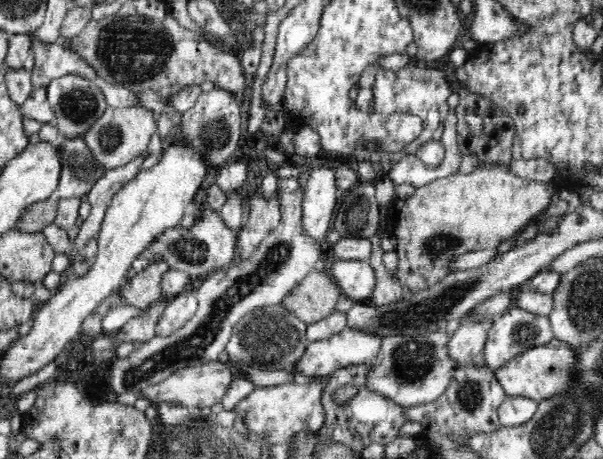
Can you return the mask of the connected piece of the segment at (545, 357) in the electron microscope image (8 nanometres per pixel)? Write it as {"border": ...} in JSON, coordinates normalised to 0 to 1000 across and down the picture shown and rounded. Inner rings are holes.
{"border":[[[924,736],[851,776],[819,806],[819,817],[844,863],[871,863],[896,874],[930,854],[944,837],[944,802],[950,793],[950,758]]]}

